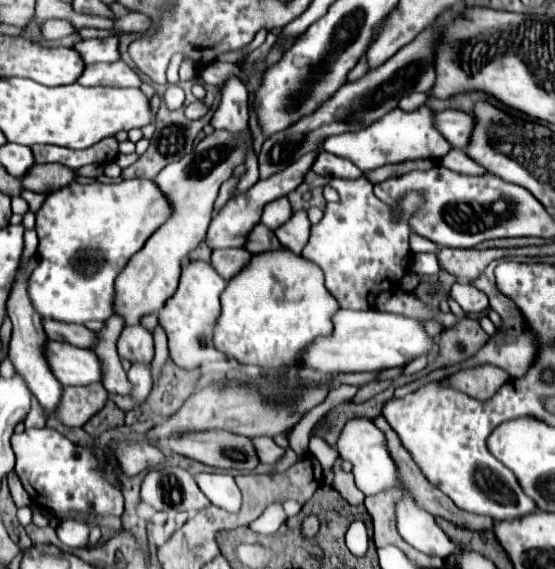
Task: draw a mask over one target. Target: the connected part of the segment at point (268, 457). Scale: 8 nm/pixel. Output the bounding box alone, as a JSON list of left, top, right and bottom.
[252,437,284,463]

